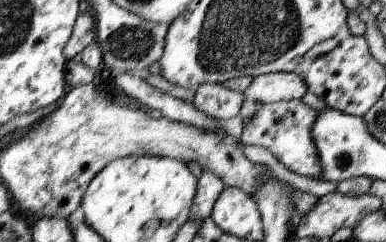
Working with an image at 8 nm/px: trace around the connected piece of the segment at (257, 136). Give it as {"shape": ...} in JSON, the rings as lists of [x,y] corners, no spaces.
{"shape":[[[281,100],[272,104],[263,104],[244,125],[240,141],[244,146],[268,149],[279,163],[297,175],[323,180],[318,149],[311,135],[317,114],[317,110],[309,108],[301,100]]]}

